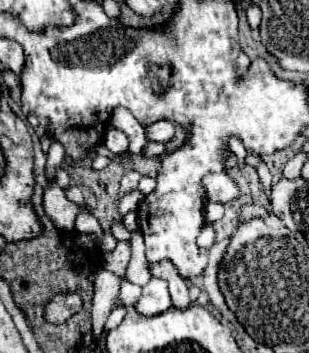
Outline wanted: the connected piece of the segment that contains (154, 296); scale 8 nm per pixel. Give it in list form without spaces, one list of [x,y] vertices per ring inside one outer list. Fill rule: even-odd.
[[[150,279],[144,287],[142,287],[142,297],[138,301],[138,311],[142,315],[158,315],[164,313],[168,307],[172,305],[170,301],[170,293],[168,293],[168,285],[162,279]]]

